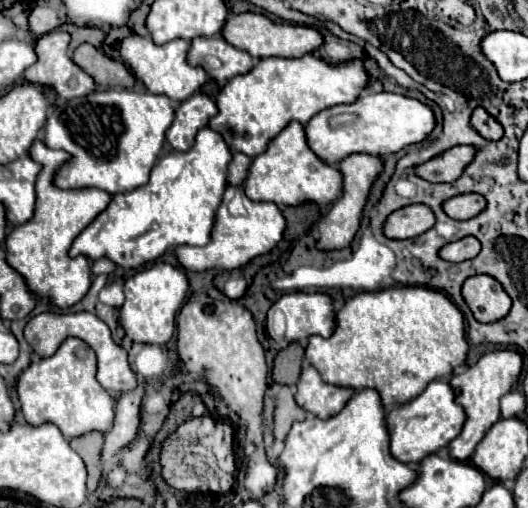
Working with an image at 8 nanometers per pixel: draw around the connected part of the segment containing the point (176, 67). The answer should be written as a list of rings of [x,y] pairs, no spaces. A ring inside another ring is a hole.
[[[133,34],[121,42],[121,56],[151,94],[165,94],[171,100],[181,102],[195,94],[207,80],[207,72],[201,66],[191,66],[187,62],[189,46],[189,40],[171,40],[167,44],[155,44],[149,36]]]

